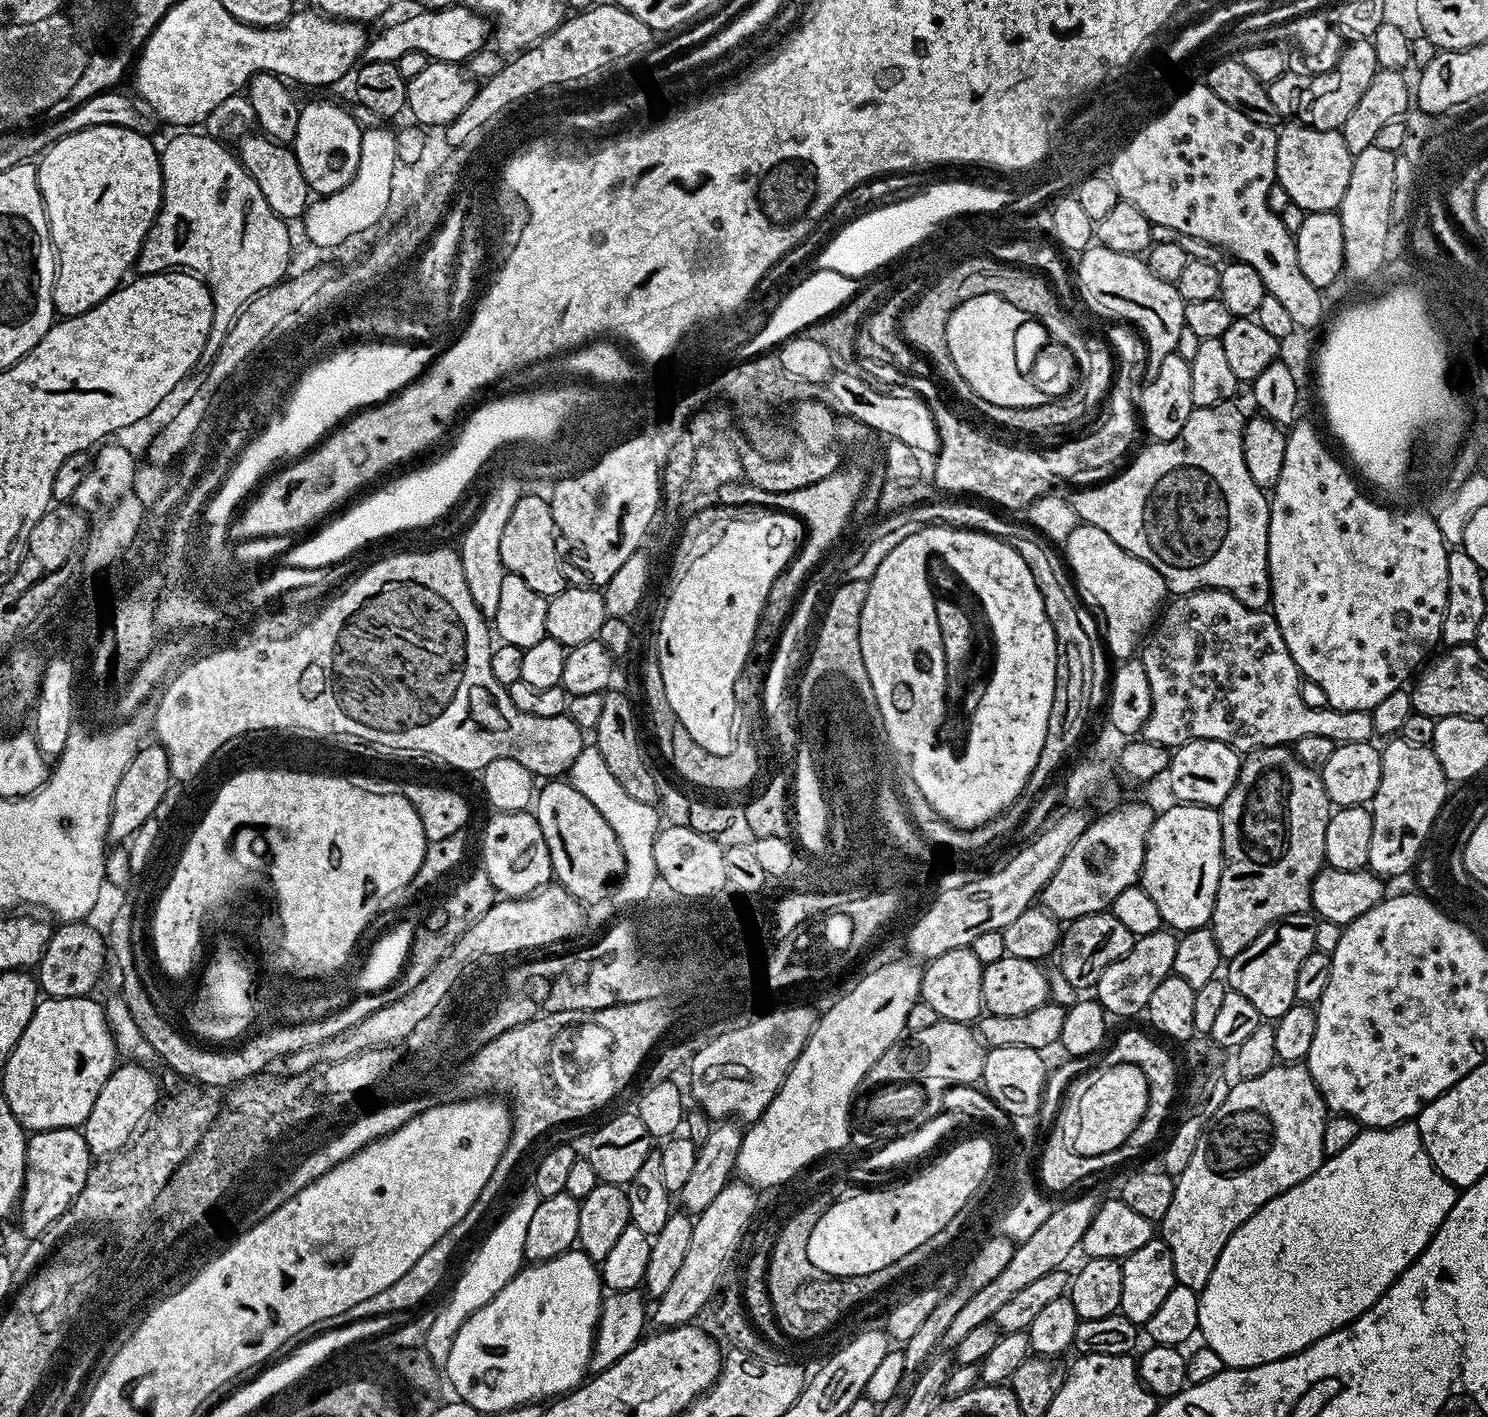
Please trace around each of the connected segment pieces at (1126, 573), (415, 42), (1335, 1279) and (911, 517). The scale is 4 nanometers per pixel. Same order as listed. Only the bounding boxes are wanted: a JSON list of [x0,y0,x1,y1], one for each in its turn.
[[1062,522,1169,661],[363,8,490,64],[1198,1122,1457,1368],[850,503,1017,580]]

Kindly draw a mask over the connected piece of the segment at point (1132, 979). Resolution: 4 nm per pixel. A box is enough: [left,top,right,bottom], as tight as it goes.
[1094,930,1177,1016]

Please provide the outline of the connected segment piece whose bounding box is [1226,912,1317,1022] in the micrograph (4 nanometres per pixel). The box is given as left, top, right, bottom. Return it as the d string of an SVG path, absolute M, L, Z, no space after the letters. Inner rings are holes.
M1308 912L1283 916L1281 920L1266 926L1266 930L1262 930L1262 934L1258 934L1258 938L1254 938L1254 942L1250 942L1246 950L1242 950L1242 954L1227 961L1227 987L1249 1000L1265 1021L1279 1020L1282 1014L1286 1014L1286 1010L1290 1010L1292 1004L1297 1003L1298 966L1306 962L1306 958L1316 947L1316 922L1317 917Z

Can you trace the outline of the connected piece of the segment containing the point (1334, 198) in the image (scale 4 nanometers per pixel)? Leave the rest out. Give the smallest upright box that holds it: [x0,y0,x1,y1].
[1276,122,1354,213]

